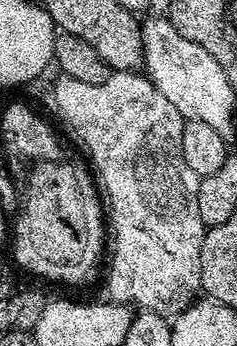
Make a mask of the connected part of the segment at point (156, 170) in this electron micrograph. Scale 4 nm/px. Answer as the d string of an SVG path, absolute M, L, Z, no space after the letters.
M116 71L104 85L84 85L84 81L58 77L54 107L63 125L82 142L81 150L88 156L101 198L108 204L108 223L114 226L114 256L106 279L109 298L167 317L181 315L202 291L200 249L208 229L200 221L200 208L196 206L200 177L192 173L184 161L184 149L180 149L184 120L176 105L145 74Z

